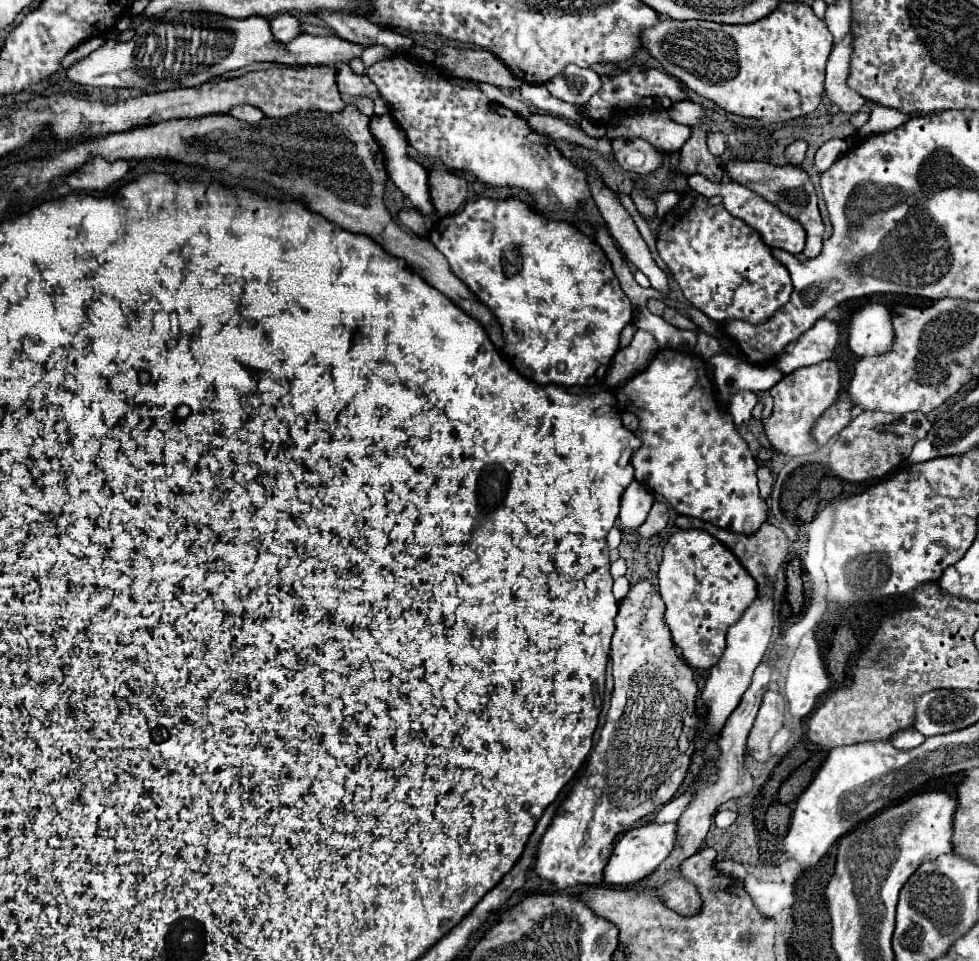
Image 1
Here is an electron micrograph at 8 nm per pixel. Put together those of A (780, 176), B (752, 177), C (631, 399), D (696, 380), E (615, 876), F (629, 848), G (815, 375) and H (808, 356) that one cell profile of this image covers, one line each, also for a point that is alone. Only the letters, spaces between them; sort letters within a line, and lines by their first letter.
A B
C D
E F
G
H

